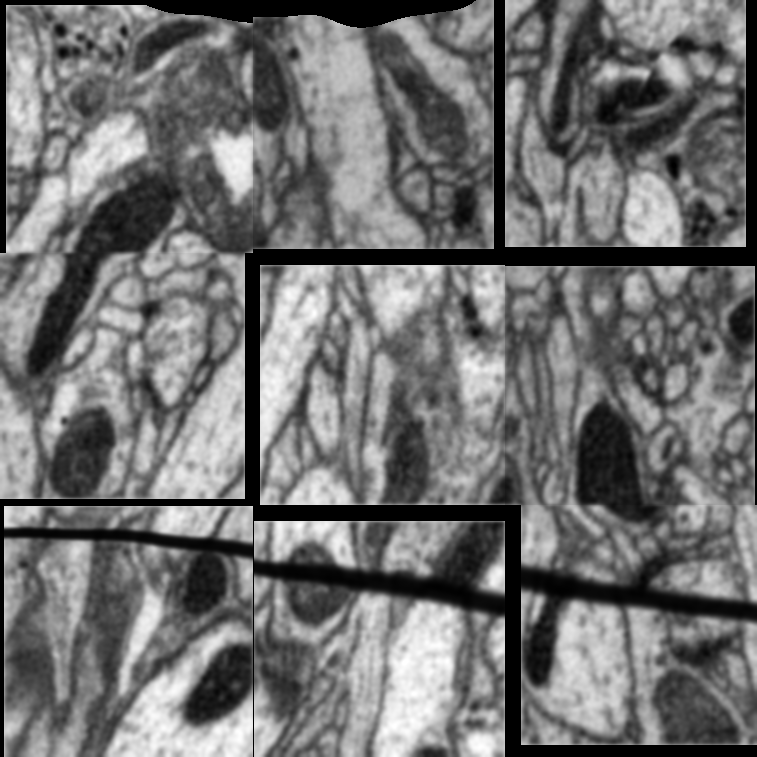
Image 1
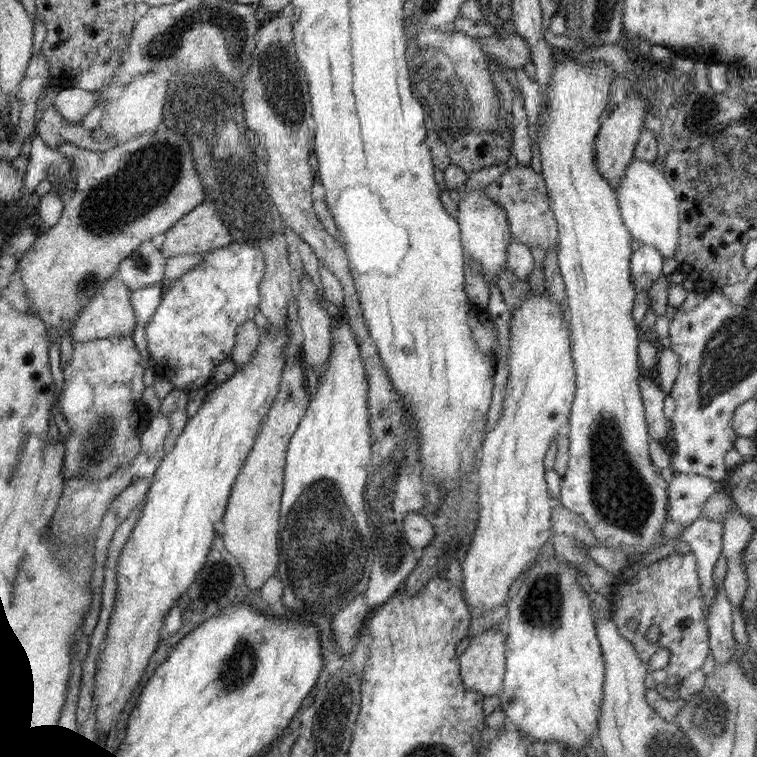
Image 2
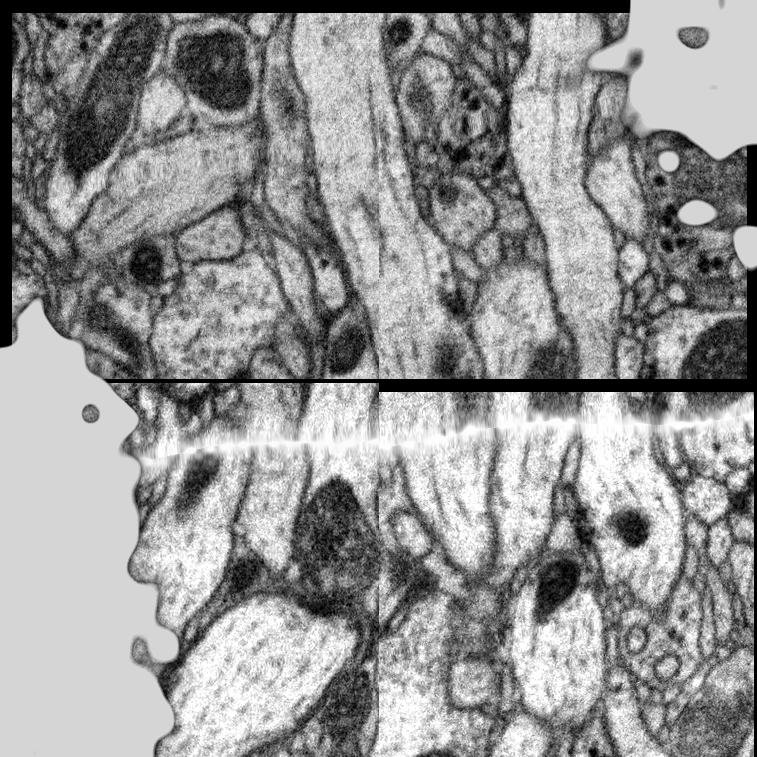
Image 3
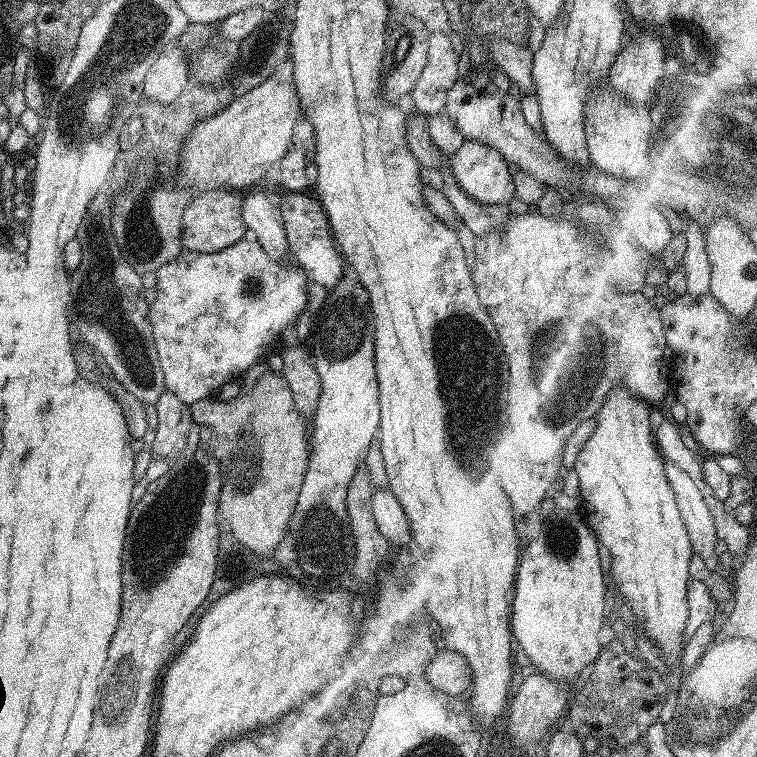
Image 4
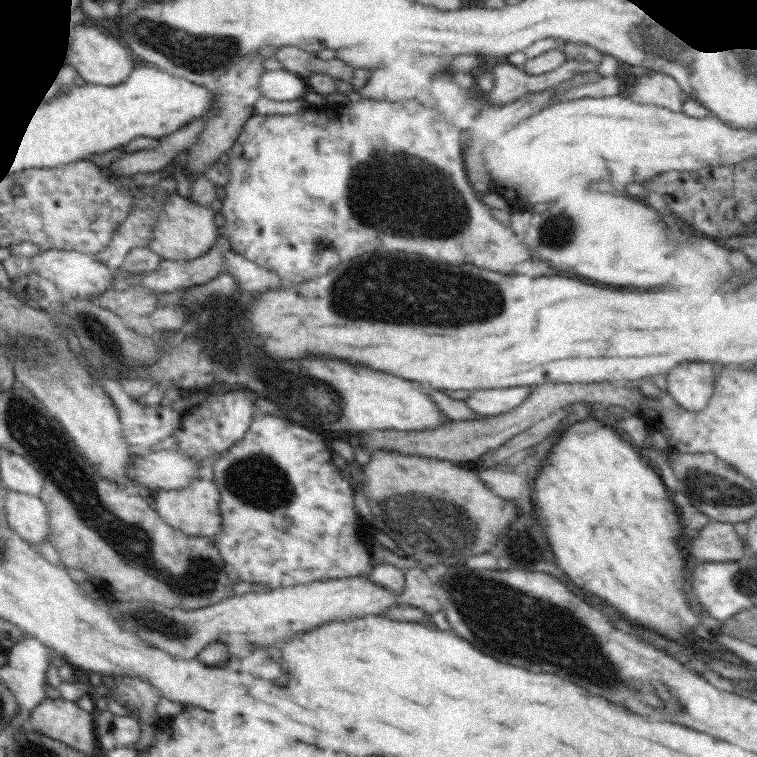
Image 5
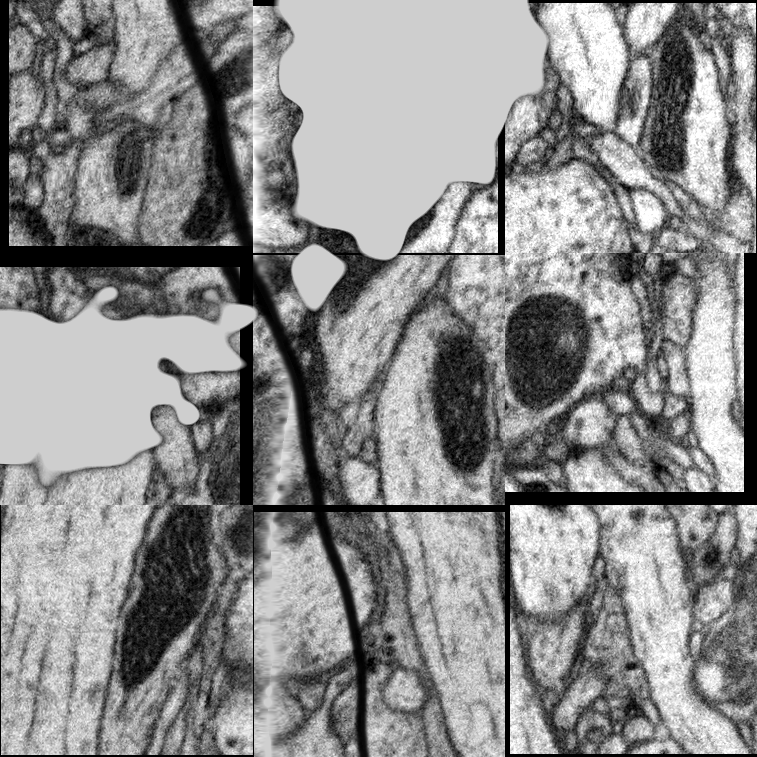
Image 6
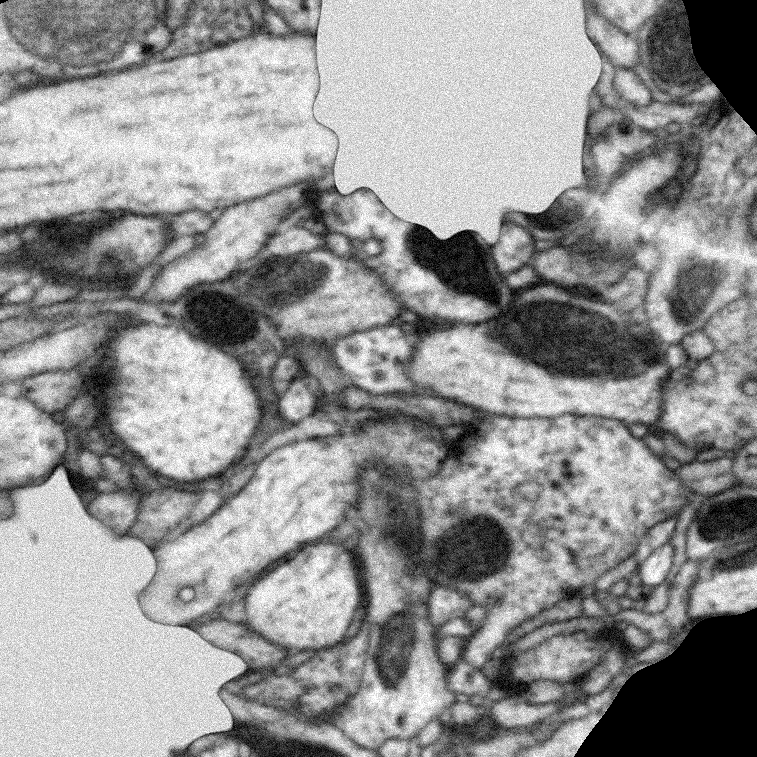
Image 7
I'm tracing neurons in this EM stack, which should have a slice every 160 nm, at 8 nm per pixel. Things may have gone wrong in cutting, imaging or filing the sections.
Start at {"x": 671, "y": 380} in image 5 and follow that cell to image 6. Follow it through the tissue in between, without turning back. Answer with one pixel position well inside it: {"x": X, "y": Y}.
{"x": 405, "y": 691}

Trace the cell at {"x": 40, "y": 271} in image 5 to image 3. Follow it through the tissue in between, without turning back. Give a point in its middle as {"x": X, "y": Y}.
{"x": 425, "y": 93}

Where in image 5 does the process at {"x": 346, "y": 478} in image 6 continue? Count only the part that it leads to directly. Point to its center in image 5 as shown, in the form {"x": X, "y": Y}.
{"x": 488, "y": 401}

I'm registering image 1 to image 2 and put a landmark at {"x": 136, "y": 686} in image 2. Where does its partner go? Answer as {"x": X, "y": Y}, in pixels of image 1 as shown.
{"x": 135, "y": 684}

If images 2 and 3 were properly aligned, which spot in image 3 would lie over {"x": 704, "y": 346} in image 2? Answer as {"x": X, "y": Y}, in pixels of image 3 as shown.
{"x": 685, "y": 359}

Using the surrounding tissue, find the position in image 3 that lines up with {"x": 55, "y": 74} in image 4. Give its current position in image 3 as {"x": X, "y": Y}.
{"x": 61, "y": 82}

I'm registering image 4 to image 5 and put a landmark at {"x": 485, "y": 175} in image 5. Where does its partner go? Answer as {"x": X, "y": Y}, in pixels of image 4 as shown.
{"x": 603, "y": 437}

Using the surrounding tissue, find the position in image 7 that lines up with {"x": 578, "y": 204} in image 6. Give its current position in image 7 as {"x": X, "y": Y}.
{"x": 625, "y": 507}

